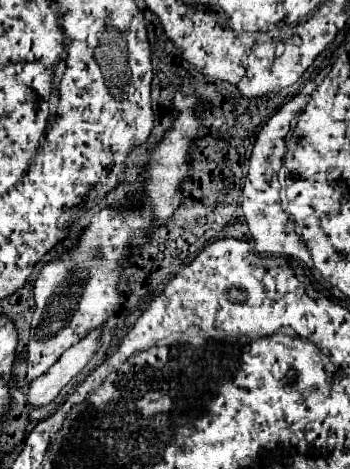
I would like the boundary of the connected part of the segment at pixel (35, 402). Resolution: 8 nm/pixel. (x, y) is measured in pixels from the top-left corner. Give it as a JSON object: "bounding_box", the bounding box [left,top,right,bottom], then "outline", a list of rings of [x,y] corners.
{"bounding_box":[26,327,100,407],"outline":[[[100,327],[90,331],[86,339],[82,339],[72,349],[64,351],[64,355],[34,383],[30,383],[30,389],[26,393],[26,405],[28,407],[44,407],[56,399],[56,395],[66,387],[66,383],[76,377],[84,365],[90,361],[90,357],[98,351],[100,345]]]}

